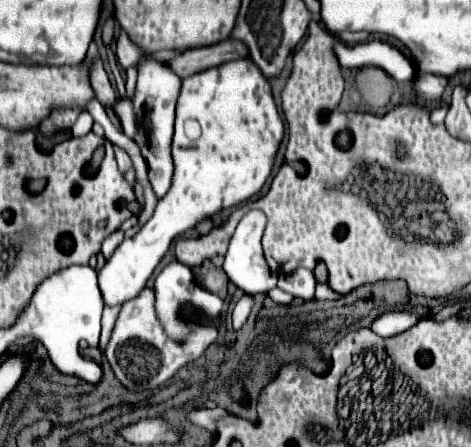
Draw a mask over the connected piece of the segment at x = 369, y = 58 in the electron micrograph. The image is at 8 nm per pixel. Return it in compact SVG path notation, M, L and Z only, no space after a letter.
M337 39L335 55L339 59L339 65L345 69L379 67L395 81L407 83L407 57L399 49L393 49L389 43L371 41L361 45L345 45Z

